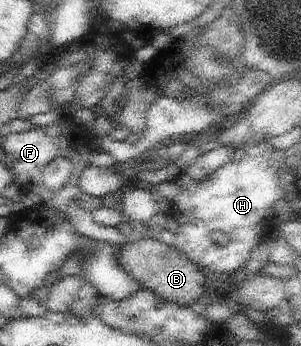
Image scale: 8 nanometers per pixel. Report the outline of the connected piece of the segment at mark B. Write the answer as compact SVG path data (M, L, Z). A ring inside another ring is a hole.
M145 237L141 241L129 243L119 249L121 267L139 282L142 288L152 291L166 302L180 306L192 306L203 301L205 294L205 276L188 257L184 256L175 246L169 247L158 238Z

